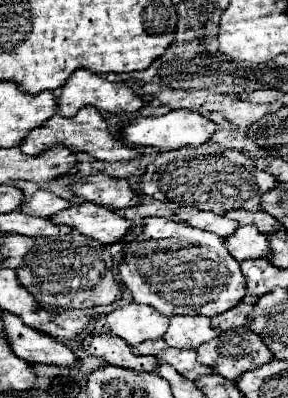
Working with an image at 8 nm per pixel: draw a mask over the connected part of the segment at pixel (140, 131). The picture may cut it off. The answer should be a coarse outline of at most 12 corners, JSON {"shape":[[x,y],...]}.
{"shape":[[171,110],[123,126],[133,146],[175,150],[207,142],[217,126]]}

